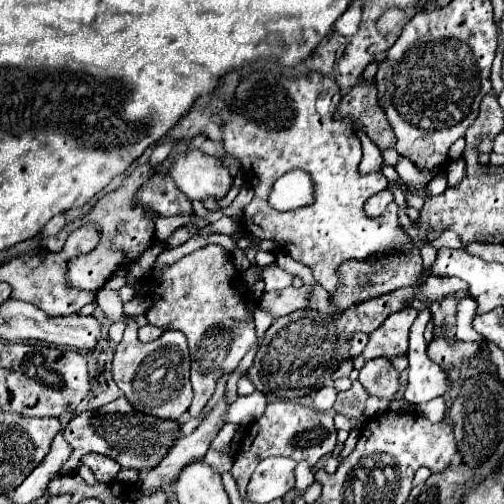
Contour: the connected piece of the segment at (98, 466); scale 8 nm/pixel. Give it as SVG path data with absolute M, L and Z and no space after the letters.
M87 453L85 457L81 457L81 465L89 467L93 471L93 475L103 483L113 483L117 479L117 473L121 471L119 463L115 463L111 457L99 455L99 453Z

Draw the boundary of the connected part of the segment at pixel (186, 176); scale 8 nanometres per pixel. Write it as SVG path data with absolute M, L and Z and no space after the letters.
M187 149L171 167L171 177L191 201L221 201L231 187L231 175L219 159Z

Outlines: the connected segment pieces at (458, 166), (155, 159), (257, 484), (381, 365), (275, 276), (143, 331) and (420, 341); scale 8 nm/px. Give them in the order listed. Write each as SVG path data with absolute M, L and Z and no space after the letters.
M463 159L451 161L451 165L447 167L447 181L449 181L449 187L455 187L463 177L465 177L465 161L463 161Z
M169 137L165 139L165 143L163 143L163 145L157 145L157 147L153 149L153 153L151 153L151 159L149 159L149 165L151 165L151 167L157 167L159 163L163 163L163 161L167 159L169 151L173 149L173 145L175 145L175 141L171 141Z
M267 457L263 459L247 487L247 499L255 503L269 503L283 497L295 485L296 462L291 458Z
M379 357L367 361L359 373L359 381L369 395L375 395L387 403L391 403L399 391L399 371L391 365L391 361Z
M269 265L263 273L263 281L265 281L265 291L271 289L285 289L291 285L291 275L285 273L281 267L277 265Z
M146 325L139 329L138 337L142 342L151 342L158 339L166 328L159 328L153 325Z
M423 309L415 319L411 333L409 333L409 383L405 389L405 399L411 405L425 403L443 395L449 387L449 377L443 369L433 363L425 353L425 339L423 331L431 319L431 311Z

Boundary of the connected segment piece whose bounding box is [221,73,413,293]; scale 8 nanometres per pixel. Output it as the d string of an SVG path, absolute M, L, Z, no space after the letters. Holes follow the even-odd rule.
M313 73L301 79L277 79L275 75L247 75L241 79L235 93L237 109L233 109L231 113L233 119L221 127L227 155L241 161L245 169L245 179L255 189L255 199L245 207L243 213L247 231L257 239L273 239L281 247L285 247L295 261L301 261L303 265L311 267L315 281L323 285L329 293L335 293L339 289L339 267L345 261L365 261L369 257L387 253L409 255L413 249L409 235L399 225L398 205L394 201L387 206L381 217L371 219L363 213L365 199L385 190L388 180L381 171L369 175L357 173L357 165L361 161L361 141L355 135L351 121L335 119L339 101L341 91L337 83L329 77L323 77L321 73ZM293 169L309 171L315 187L315 201L295 211L275 211L267 205L267 195L273 183Z

